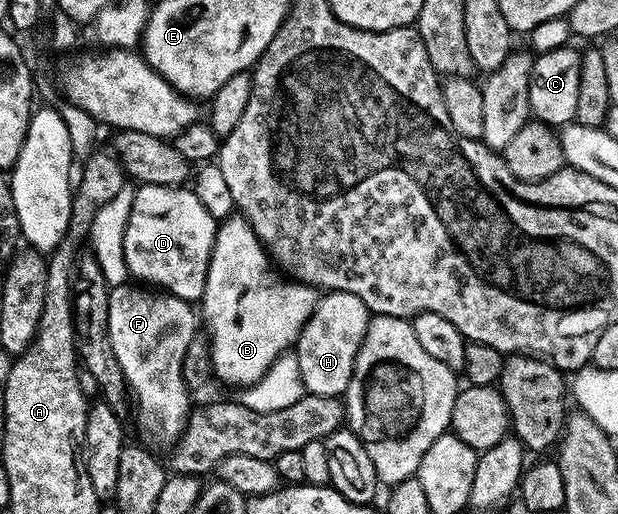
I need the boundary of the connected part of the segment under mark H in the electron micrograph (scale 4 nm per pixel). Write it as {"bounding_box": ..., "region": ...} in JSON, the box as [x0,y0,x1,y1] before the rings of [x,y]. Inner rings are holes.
{"bounding_box":[296,291,371,398],"region":[[[330,291],[319,300],[306,325],[302,326],[296,342],[296,352],[300,363],[300,379],[302,380],[302,388],[307,394],[336,398],[341,398],[345,394],[348,383],[352,379],[352,367],[356,363],[356,355],[360,351],[360,343],[370,326],[371,316],[370,308],[351,293]]]}

